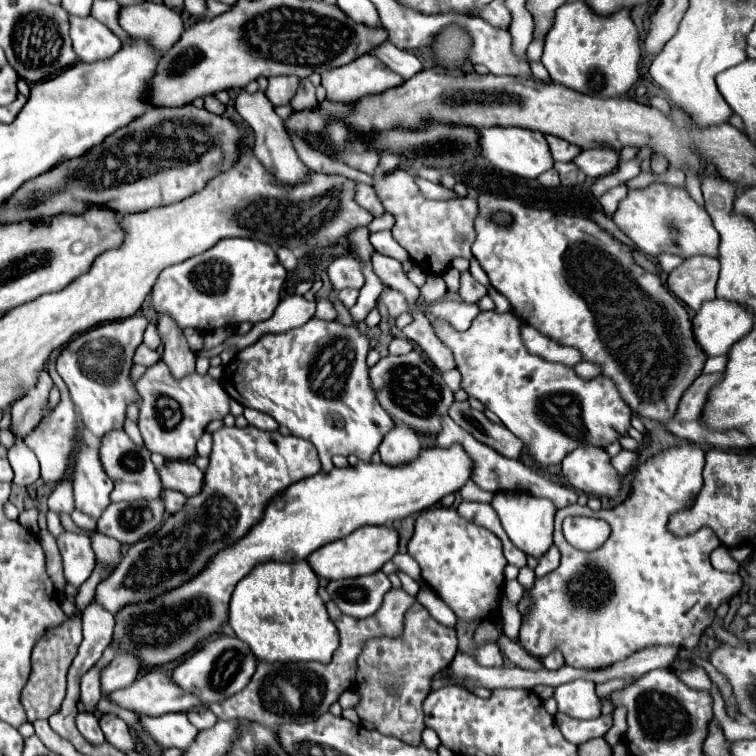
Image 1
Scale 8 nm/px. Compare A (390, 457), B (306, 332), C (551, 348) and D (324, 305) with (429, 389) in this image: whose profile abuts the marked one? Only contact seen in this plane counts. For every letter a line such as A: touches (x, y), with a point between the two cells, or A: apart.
A: touches (408, 427)
B: touches (377, 398)
C: apart
D: apart

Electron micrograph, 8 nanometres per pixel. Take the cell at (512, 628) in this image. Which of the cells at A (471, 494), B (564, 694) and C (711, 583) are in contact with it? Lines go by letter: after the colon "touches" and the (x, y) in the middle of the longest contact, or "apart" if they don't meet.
A: apart
B: apart
C: touches (519, 628)

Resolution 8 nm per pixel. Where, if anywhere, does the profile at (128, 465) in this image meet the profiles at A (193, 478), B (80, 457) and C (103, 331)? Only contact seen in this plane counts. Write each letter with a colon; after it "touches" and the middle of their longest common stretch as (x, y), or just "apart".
A: touches (160, 479)
B: touches (102, 465)
C: touches (110, 431)

